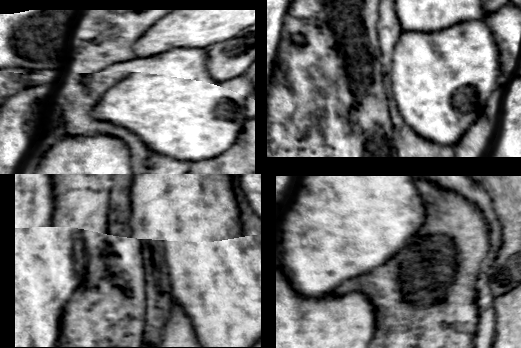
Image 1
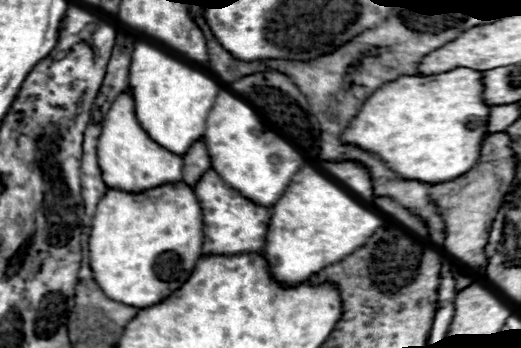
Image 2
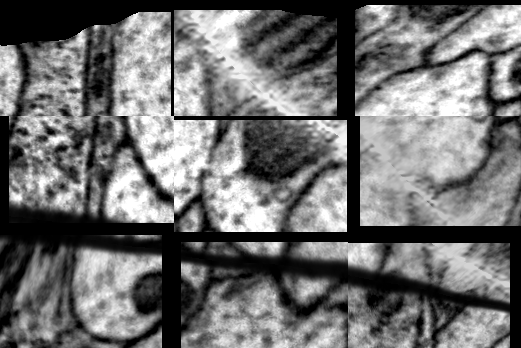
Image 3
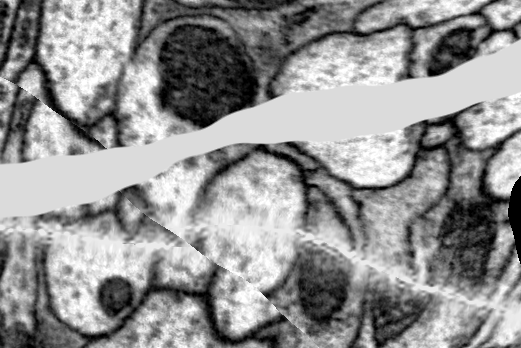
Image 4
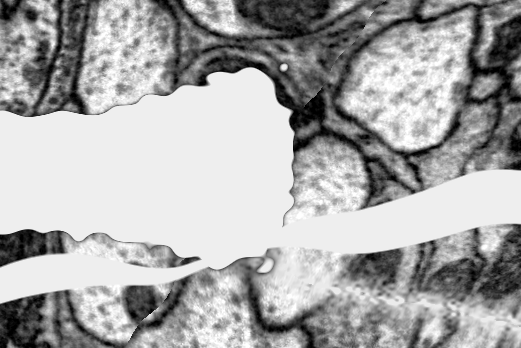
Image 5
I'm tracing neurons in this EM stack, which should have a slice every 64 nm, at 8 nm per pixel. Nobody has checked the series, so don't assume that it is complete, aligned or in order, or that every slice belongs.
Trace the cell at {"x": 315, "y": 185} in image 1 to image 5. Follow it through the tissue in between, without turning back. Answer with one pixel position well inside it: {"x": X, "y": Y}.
{"x": 323, "y": 185}

